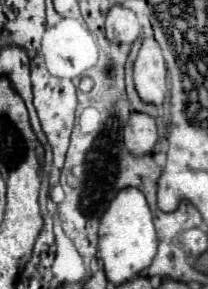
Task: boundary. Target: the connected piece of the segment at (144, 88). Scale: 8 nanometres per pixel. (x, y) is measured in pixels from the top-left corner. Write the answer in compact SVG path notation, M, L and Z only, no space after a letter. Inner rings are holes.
M146 36L134 62L134 84L142 102L160 106L166 98L166 64L160 46Z

